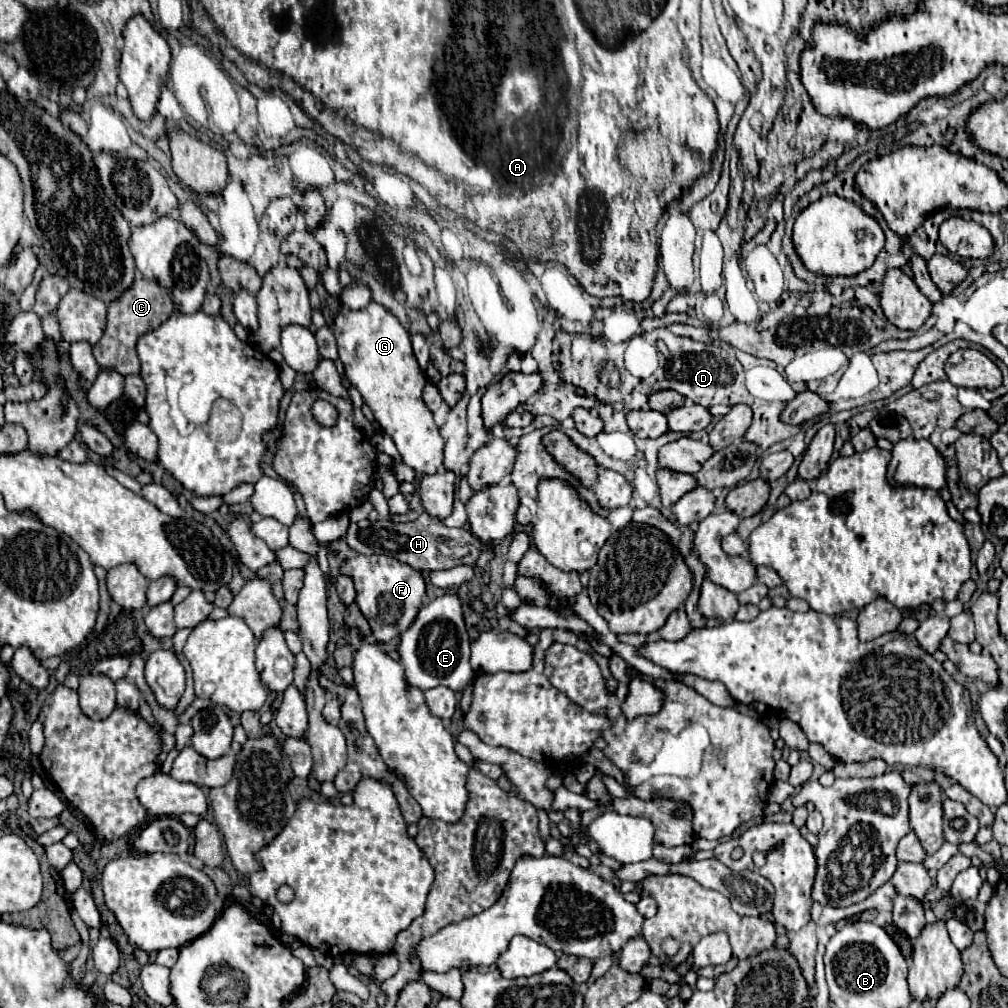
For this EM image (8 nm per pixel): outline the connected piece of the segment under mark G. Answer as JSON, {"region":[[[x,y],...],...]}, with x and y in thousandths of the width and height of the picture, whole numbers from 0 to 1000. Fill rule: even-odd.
{"region":[[[366,301],[358,309],[338,307],[330,330],[334,334],[336,356],[342,364],[344,376],[354,384],[378,426],[392,438],[398,457],[412,465],[412,469],[432,469],[439,461],[439,436],[418,394],[424,376],[410,352],[406,330],[374,301]]]}

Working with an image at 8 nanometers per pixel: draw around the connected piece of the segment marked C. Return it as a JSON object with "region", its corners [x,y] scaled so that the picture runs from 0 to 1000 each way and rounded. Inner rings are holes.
{"region":[[[134,277],[134,281],[116,297],[108,303],[106,307],[106,326],[102,334],[98,336],[96,342],[92,342],[92,352],[100,364],[112,364],[112,368],[120,372],[130,372],[138,370],[140,360],[134,348],[136,336],[152,326],[156,326],[164,316],[168,316],[172,307],[170,291],[164,289],[162,285],[154,283],[152,279],[146,277]]]}

